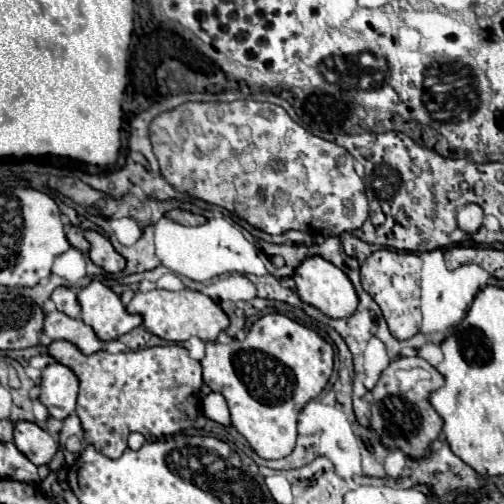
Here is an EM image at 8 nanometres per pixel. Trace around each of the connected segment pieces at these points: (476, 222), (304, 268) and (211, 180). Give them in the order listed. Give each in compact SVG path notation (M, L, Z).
M467 204L463 210L459 210L457 222L459 222L459 228L465 230L467 234L477 232L479 226L483 224L483 210L481 210L481 206Z
M309 256L305 258L293 274L293 280L297 284L297 294L301 296L303 302L317 306L321 312L325 312L331 318L347 318L355 312L357 308L357 294L355 288L351 284L351 280L347 278L345 272L341 272L337 266L333 266L331 262L327 262L321 256Z
M247 100L185 102L153 118L149 132L161 174L173 188L223 206L263 232L283 234L287 230L301 230L341 234L363 226L369 216L365 184L353 170L353 156L335 142L307 132L277 104Z

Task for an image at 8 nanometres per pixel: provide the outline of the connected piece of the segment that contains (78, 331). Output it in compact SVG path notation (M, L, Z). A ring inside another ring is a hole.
M59 310L47 314L45 334L53 340L75 342L79 350L83 350L83 354L95 354L99 350L105 350L105 340L101 340L95 330L91 330L91 326L87 326L83 320L69 318Z

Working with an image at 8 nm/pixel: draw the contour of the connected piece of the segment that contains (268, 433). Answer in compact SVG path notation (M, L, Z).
M267 314L259 318L245 340L231 340L227 344L207 342L207 354L203 358L203 380L213 390L225 396L231 422L241 432L251 448L261 458L285 458L293 452L297 442L297 422L303 406L317 398L327 386L333 372L333 346L313 328L299 324L297 320L287 318L285 314Z

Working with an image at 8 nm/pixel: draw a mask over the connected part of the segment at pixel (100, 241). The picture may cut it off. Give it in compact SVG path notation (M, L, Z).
M85 230L85 238L91 242L89 256L97 266L101 266L105 272L111 272L111 274L125 270L125 264L127 264L125 258L113 248L113 244L105 234L97 230Z

